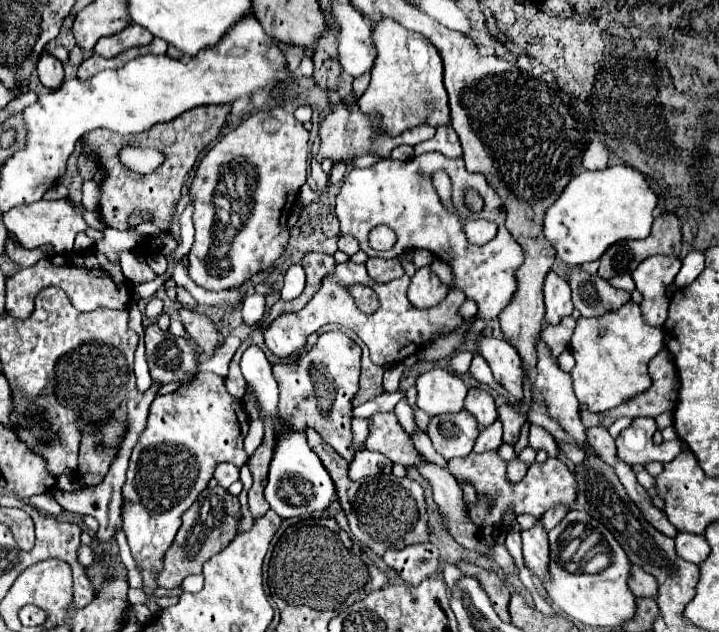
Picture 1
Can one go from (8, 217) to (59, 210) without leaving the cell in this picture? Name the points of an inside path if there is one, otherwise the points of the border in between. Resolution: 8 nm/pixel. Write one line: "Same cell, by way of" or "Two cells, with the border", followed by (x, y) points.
Same cell, by way of (8, 219)

